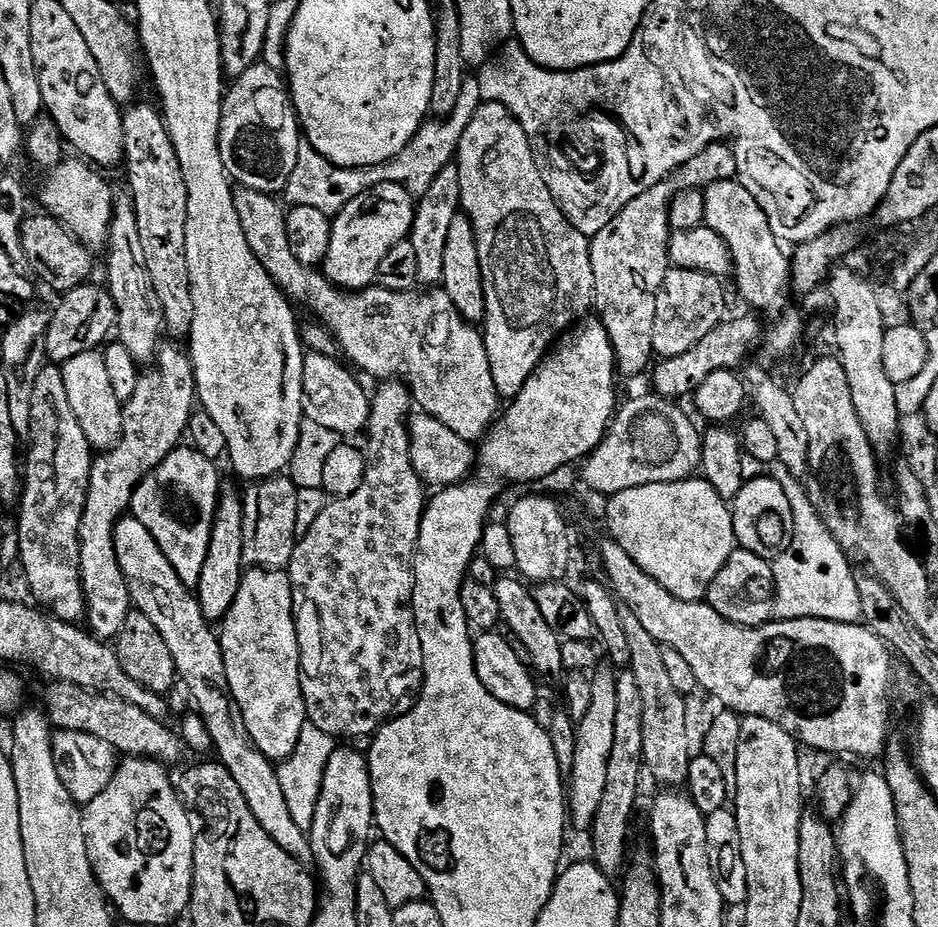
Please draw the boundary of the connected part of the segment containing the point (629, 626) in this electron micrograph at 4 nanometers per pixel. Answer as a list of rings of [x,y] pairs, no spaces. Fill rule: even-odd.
[[[621,611],[621,624],[628,644],[627,661],[638,682],[638,694],[642,698],[642,746],[647,775],[658,783],[676,790],[688,784],[692,766],[694,736],[689,727],[685,693],[680,693],[672,672],[668,669],[665,649],[654,639],[634,613]]]

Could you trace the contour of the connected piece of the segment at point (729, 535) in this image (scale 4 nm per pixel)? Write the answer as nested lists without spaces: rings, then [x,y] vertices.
[[[703,478],[679,480],[669,484],[651,484],[650,486],[638,486],[630,490],[622,490],[618,495],[608,500],[606,519],[608,519],[608,528],[612,531],[609,532],[611,539],[620,544],[622,550],[626,550],[626,554],[630,554],[630,558],[634,558],[634,562],[638,562],[638,566],[642,566],[642,570],[646,570],[646,574],[650,574],[650,578],[654,578],[659,584],[666,586],[666,590],[670,590],[670,594],[674,594],[679,600],[685,600],[691,604],[703,601],[707,597],[710,582],[714,582],[718,570],[722,570],[722,566],[726,566],[726,562],[738,548],[734,526],[732,525],[732,509],[714,490],[714,486],[710,486],[707,480]]]

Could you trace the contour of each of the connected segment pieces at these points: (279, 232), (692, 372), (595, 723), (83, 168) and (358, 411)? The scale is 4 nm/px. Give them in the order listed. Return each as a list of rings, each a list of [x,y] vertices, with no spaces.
[[[241,187],[235,189],[235,194],[238,222],[242,222],[242,230],[246,233],[246,242],[250,242],[250,250],[254,250],[272,281],[282,289],[289,300],[299,307],[301,304],[302,307],[309,308],[316,315],[313,317],[331,330],[343,353],[346,356],[348,354],[357,369],[360,367],[362,371],[377,376],[377,381],[380,382],[393,378],[404,381],[419,411],[428,412],[438,418],[438,422],[446,422],[446,426],[450,426],[450,430],[454,430],[458,438],[469,442],[485,439],[486,433],[497,419],[502,397],[496,393],[494,374],[490,370],[490,358],[486,354],[481,329],[475,323],[468,323],[464,319],[451,301],[450,294],[443,290],[432,290],[429,291],[432,292],[429,296],[419,296],[419,291],[416,290],[391,292],[379,286],[356,291],[338,288],[323,271],[294,258],[288,237],[286,208],[275,195]]]
[[[755,315],[752,316],[744,316],[741,320],[725,319],[714,330],[710,330],[710,334],[706,334],[706,338],[702,338],[702,342],[698,342],[698,346],[686,350],[686,354],[661,359],[660,365],[657,363],[650,372],[650,377],[652,376],[653,382],[656,383],[655,391],[664,399],[676,402],[681,399],[679,396],[691,397],[695,394],[698,386],[702,386],[702,382],[706,382],[706,378],[710,378],[710,374],[723,368],[739,369],[741,367],[739,364],[759,344],[762,344],[762,328],[760,332],[759,324],[761,321]]]
[[[604,666],[597,667],[595,671],[591,673],[591,705],[588,708],[584,708],[582,714],[584,717],[579,718],[576,727],[576,736],[577,736],[577,752],[574,756],[574,764],[570,771],[570,795],[567,797],[568,801],[568,811],[570,813],[570,824],[573,829],[575,828],[584,828],[584,830],[591,829],[594,818],[598,814],[598,806],[602,806],[602,794],[606,794],[606,776],[608,774],[608,767],[610,766],[610,756],[614,750],[614,726],[618,722],[618,686],[616,685],[617,673],[614,671],[611,672],[610,669],[604,668]]]
[[[65,159],[46,176],[40,192],[43,208],[55,220],[60,221],[69,232],[76,235],[89,250],[103,249],[112,224],[114,190],[87,161]]]
[[[308,352],[304,358],[304,395],[306,397],[306,408],[310,418],[318,422],[318,426],[326,426],[328,432],[336,433],[340,438],[352,438],[355,432],[363,433],[368,426],[368,410],[370,407],[370,396],[358,381],[352,377],[351,367],[343,368],[341,361],[334,356],[326,354],[314,354]]]

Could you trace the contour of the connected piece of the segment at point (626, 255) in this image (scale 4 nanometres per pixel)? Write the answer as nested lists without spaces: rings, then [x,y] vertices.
[[[726,142],[714,143],[658,185],[632,199],[614,217],[610,226],[606,226],[606,230],[591,237],[592,269],[596,279],[594,308],[598,319],[610,334],[621,377],[640,376],[644,371],[645,375],[654,360],[652,347],[656,297],[664,287],[664,279],[670,267],[668,243],[672,240],[674,229],[668,222],[668,214],[674,198],[688,189],[703,190],[714,182],[733,180],[736,177],[735,149]]]

